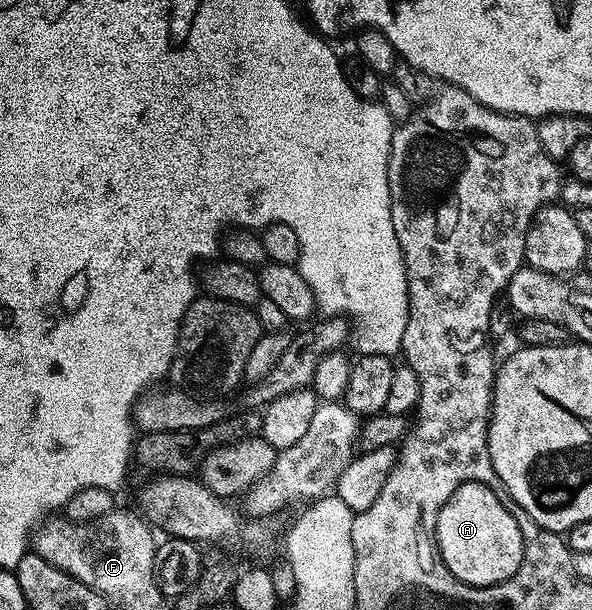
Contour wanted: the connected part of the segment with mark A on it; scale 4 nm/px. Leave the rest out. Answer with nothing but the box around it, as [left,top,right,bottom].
[435,482,524,586]

